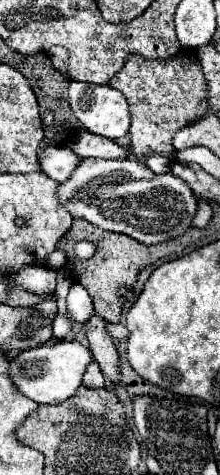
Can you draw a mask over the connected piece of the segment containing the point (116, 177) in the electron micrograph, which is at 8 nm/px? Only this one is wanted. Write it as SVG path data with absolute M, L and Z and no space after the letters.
M102 158L82 160L82 164L74 172L74 176L66 184L60 184L58 196L60 196L60 202L66 206L66 210L74 218L84 218L84 220L92 222L94 226L100 226L110 232L126 234L148 246L182 236L192 226L192 220L198 210L198 198L184 180L180 180L172 172L156 174L148 166L144 166L136 160L128 160L128 158L124 158L124 160L102 160Z

